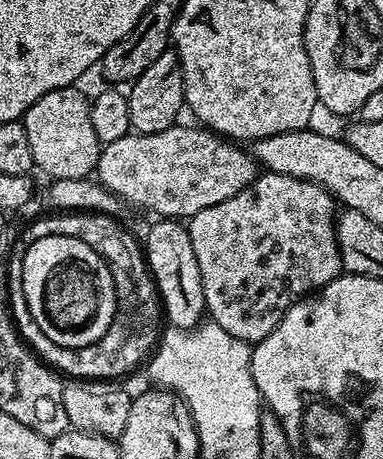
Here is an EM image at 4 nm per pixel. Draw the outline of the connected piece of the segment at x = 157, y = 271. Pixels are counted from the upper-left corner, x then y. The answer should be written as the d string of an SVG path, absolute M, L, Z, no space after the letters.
M162 218L143 239L144 254L151 269L151 275L158 286L159 298L163 304L164 316L172 327L191 330L202 322L206 314L201 271L193 250L188 228L180 220Z

